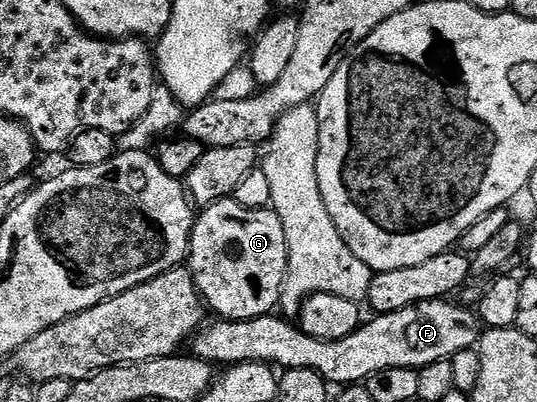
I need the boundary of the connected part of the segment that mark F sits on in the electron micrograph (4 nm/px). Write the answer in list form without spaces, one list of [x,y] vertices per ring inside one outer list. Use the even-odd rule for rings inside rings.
[[[431,299],[394,313],[373,314],[369,323],[368,320],[361,322],[357,331],[338,341],[310,337],[295,322],[276,313],[253,319],[212,321],[216,323],[201,326],[192,336],[190,351],[196,358],[213,365],[266,363],[280,369],[310,369],[329,385],[360,385],[374,373],[382,373],[382,369],[419,369],[434,365],[434,361],[451,359],[458,353],[473,350],[482,334],[479,318],[466,308],[448,302],[452,301]]]

